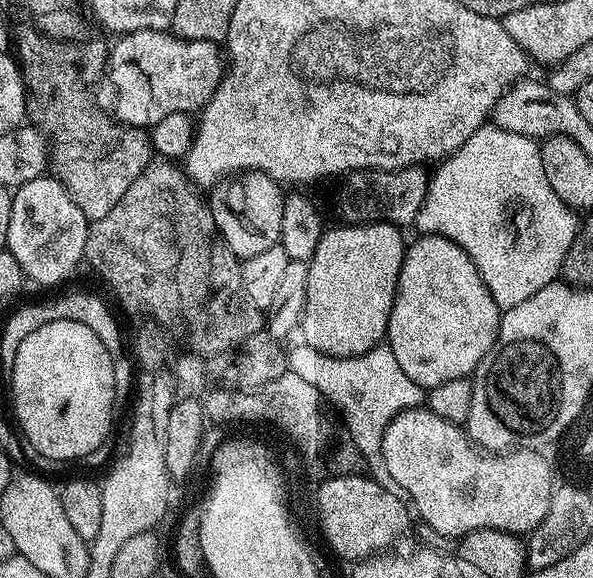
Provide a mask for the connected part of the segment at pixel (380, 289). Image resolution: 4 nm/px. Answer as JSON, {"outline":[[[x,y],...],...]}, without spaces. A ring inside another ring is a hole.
{"outline":[[[369,222],[367,224],[339,224],[333,228],[325,229],[323,236],[318,240],[318,248],[314,248],[314,256],[307,263],[308,265],[308,283],[306,284],[306,296],[304,304],[304,313],[300,319],[299,333],[304,333],[302,338],[303,345],[310,348],[318,348],[318,352],[326,352],[326,356],[335,358],[349,358],[350,356],[362,356],[370,352],[374,347],[381,345],[385,341],[388,333],[388,321],[390,312],[394,304],[394,296],[398,288],[398,272],[402,272],[402,260],[406,249],[406,241],[402,235],[401,227],[392,226],[389,222]]]}

